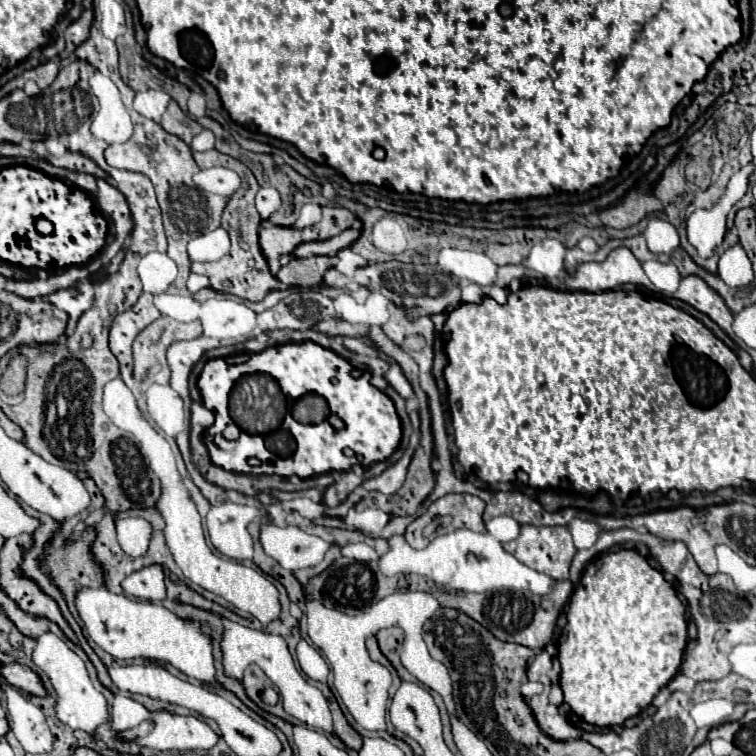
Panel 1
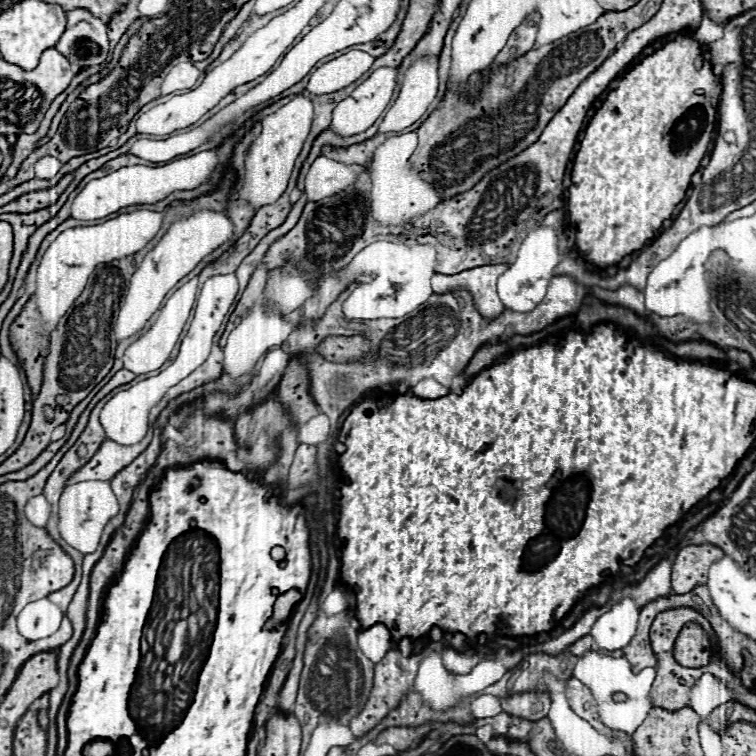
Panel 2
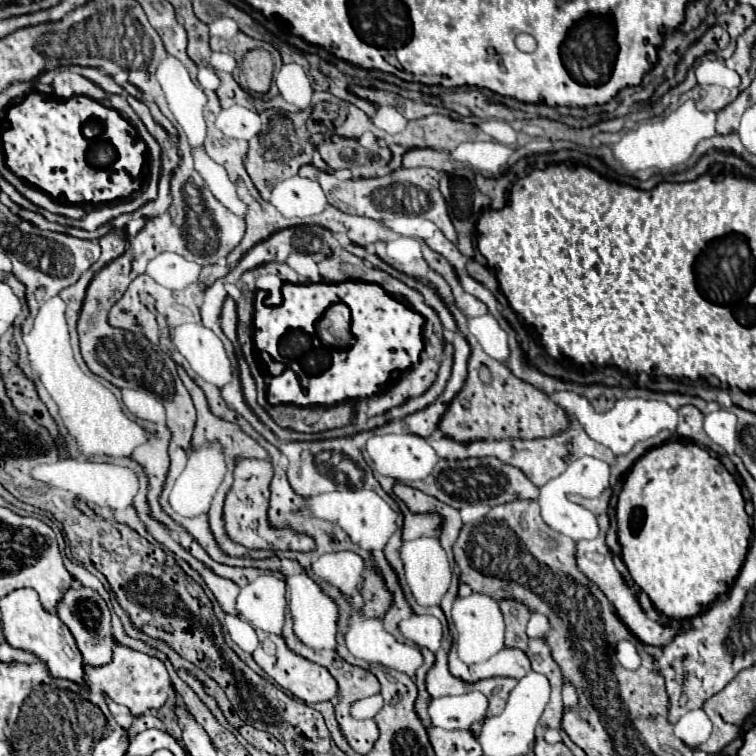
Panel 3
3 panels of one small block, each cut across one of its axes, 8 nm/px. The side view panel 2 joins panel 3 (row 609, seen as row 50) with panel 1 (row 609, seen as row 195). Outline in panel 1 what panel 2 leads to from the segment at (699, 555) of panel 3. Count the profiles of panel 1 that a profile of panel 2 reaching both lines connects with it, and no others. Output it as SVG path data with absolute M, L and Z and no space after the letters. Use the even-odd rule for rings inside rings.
M636 550L606 552L594 558L574 588L566 620L566 628L558 640L558 660L562 666L560 688L570 710L590 724L618 726L626 718L636 716L674 678L682 664L688 640L686 608L672 584L664 580L664 574L652 568Z

